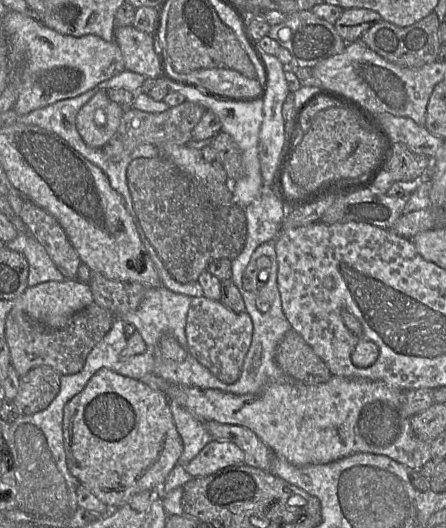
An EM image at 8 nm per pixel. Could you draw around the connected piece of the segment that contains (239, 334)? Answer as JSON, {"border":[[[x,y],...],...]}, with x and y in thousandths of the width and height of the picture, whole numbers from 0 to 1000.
{"border":[[[433,563],[417,604],[422,670],[460,693],[493,722],[518,727],[534,720],[563,652],[567,616],[556,593],[527,593],[493,568]]]}

